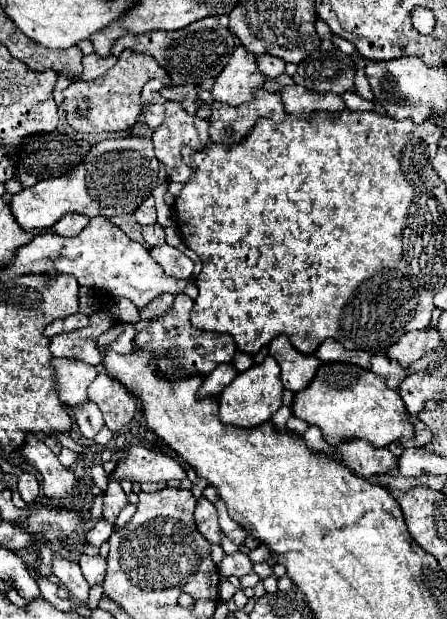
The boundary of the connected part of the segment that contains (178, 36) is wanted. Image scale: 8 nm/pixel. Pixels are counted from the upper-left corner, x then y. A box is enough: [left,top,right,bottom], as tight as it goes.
[82,17,236,85]

